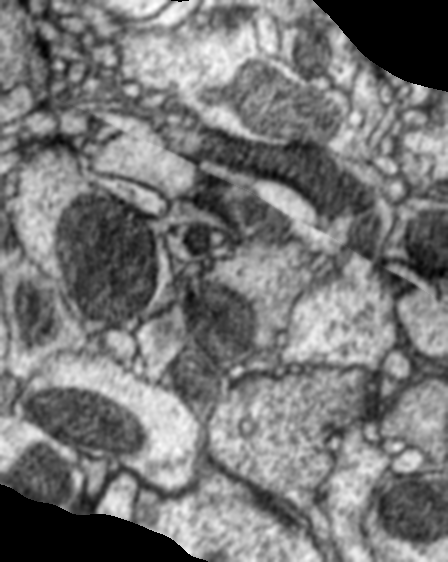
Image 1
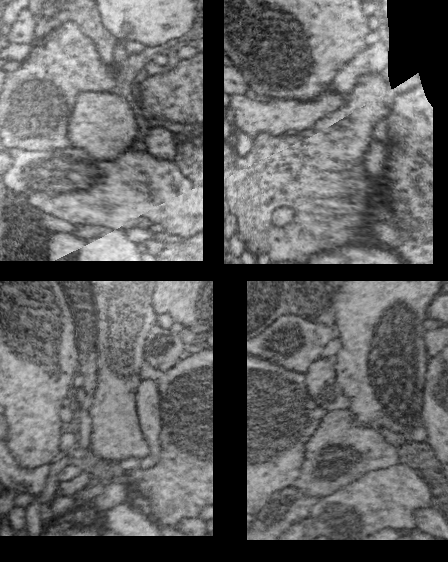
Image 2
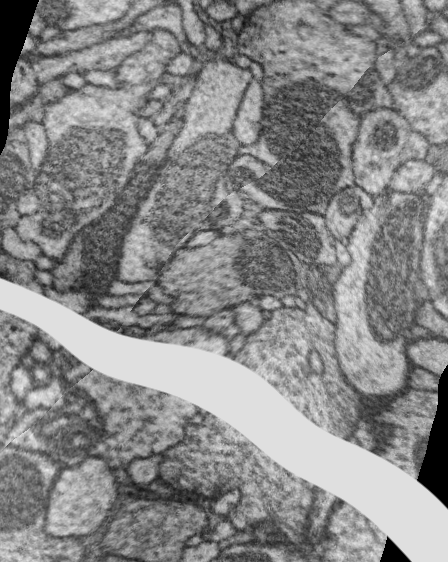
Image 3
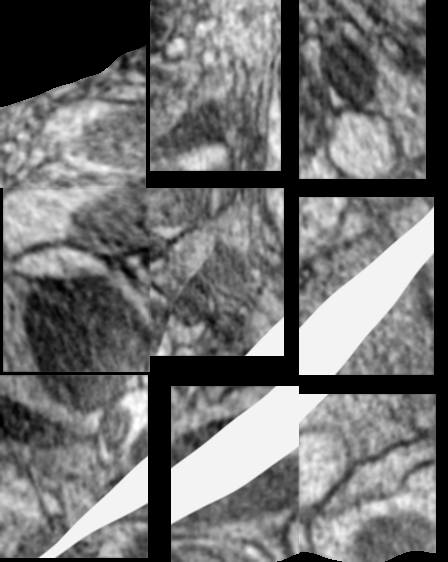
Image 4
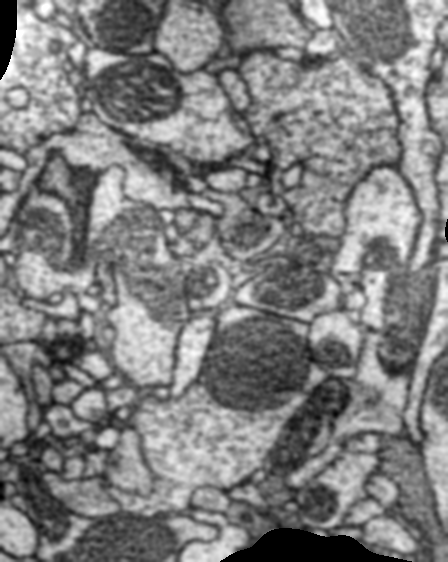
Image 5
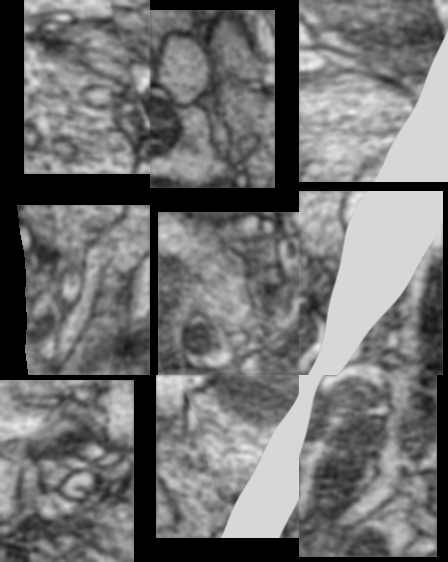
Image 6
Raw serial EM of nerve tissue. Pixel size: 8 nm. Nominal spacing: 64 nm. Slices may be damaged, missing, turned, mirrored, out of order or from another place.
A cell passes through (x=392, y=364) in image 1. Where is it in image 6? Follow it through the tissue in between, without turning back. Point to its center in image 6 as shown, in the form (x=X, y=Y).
(x=221, y=134)

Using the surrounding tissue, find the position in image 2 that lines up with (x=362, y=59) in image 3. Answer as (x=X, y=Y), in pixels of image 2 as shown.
(x=257, y=495)

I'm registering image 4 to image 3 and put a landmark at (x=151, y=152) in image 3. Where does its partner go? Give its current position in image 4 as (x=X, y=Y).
(x=106, y=187)

